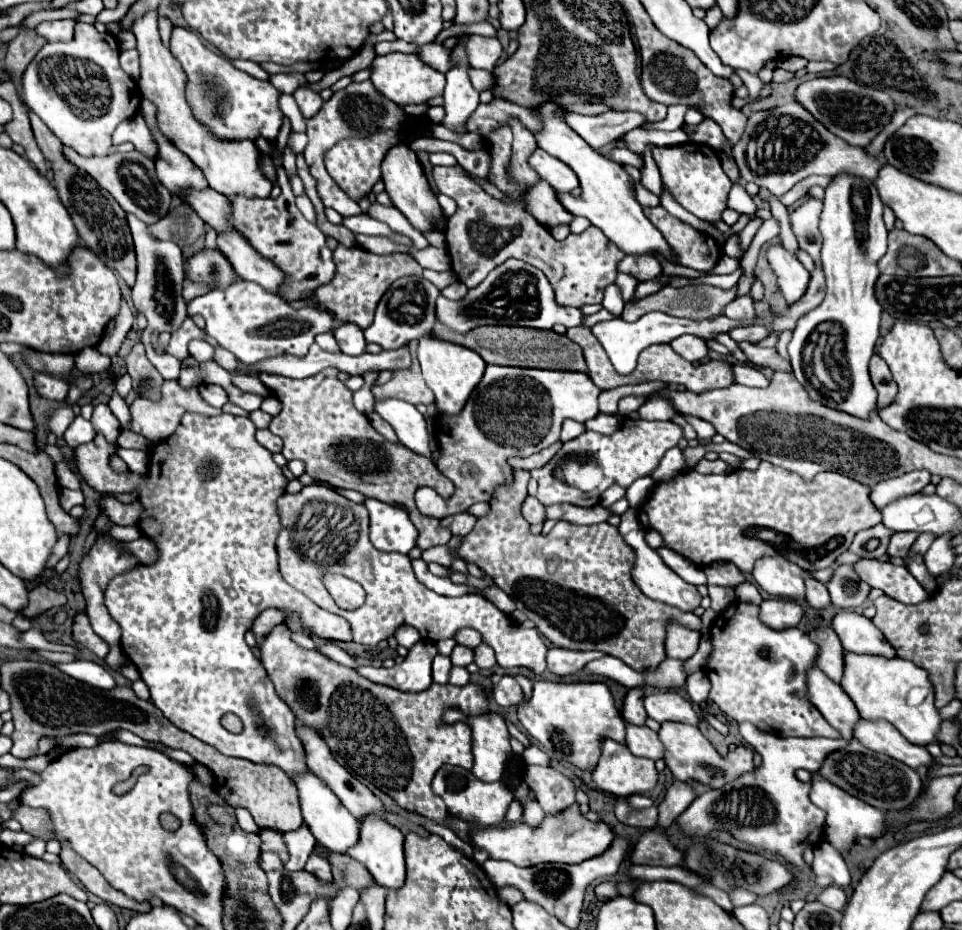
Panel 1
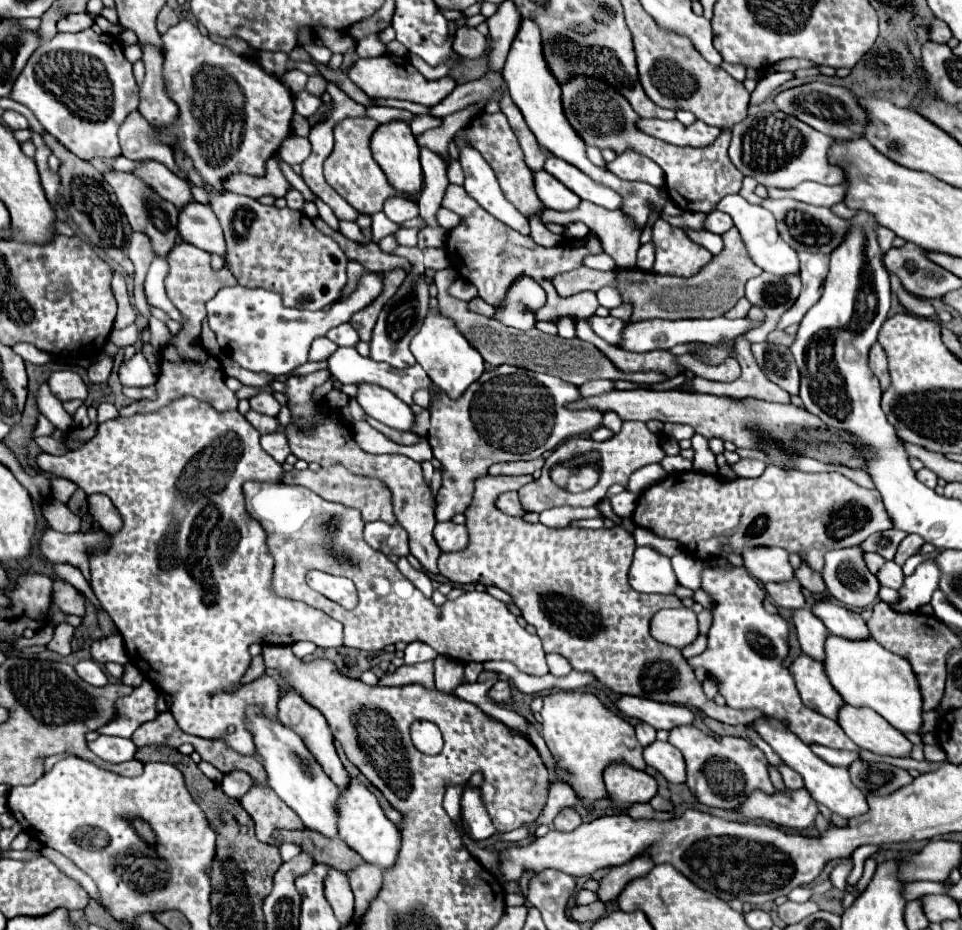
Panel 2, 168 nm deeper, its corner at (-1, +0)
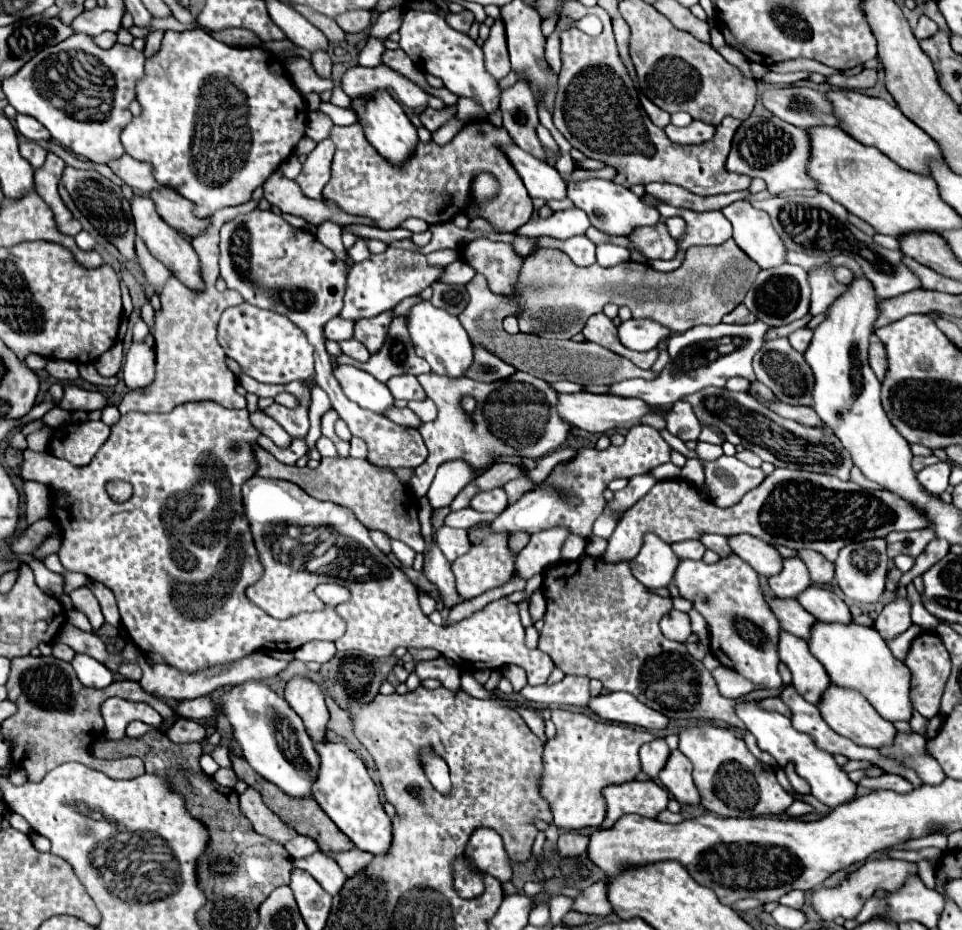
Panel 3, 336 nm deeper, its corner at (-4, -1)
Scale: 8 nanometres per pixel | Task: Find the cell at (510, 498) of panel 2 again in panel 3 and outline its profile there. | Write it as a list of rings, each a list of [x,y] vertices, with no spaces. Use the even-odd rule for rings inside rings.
[[[502,487],[492,489],[488,493],[478,493],[478,497],[474,497],[470,501],[470,507],[472,509],[482,511],[482,513],[484,511],[490,511],[494,515],[500,515],[506,509],[506,505],[508,505],[508,495],[506,495],[506,491]]]

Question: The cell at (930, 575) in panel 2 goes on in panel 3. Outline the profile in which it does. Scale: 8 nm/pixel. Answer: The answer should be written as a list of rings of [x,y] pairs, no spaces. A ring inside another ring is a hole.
[[[896,597],[892,603],[884,605],[882,613],[878,615],[874,627],[876,631],[884,637],[884,639],[892,639],[898,633],[904,633],[910,625],[910,611],[912,611],[912,603],[908,597]]]

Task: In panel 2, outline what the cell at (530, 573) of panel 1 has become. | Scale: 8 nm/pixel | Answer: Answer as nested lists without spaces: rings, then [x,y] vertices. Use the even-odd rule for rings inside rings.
[[[481,476],[475,480],[475,494],[471,506],[465,510],[465,526],[469,532],[469,548],[465,552],[449,552],[439,556],[441,574],[453,584],[483,584],[497,586],[515,598],[515,604],[523,612],[527,624],[537,628],[537,636],[543,642],[547,654],[555,652],[569,660],[573,670],[593,674],[603,686],[617,694],[641,696],[647,700],[663,704],[693,706],[703,710],[709,718],[723,724],[749,724],[763,716],[757,710],[737,710],[729,706],[719,706],[713,700],[707,700],[697,680],[693,668],[689,668],[681,650],[657,642],[649,634],[649,622],[657,610],[663,608],[681,608],[677,596],[661,594],[641,594],[629,584],[629,566],[635,552],[635,540],[629,530],[615,526],[611,530],[587,530],[587,528],[563,528],[555,530],[543,524],[527,524],[521,518],[505,516],[495,508],[495,498],[507,490],[519,490],[529,484],[531,476]]]

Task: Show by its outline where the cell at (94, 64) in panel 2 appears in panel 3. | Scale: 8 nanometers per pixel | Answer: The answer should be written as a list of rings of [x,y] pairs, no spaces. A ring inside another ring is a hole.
[[[74,33],[72,37],[64,39],[60,45],[42,49],[36,57],[32,57],[14,77],[4,79],[4,93],[8,103],[24,115],[38,119],[52,135],[52,139],[74,151],[76,155],[86,157],[94,163],[110,163],[122,157],[124,145],[120,141],[120,133],[132,121],[132,113],[128,105],[136,99],[136,85],[144,77],[144,55],[134,47],[114,43],[110,49],[102,49],[94,43],[90,35]]]

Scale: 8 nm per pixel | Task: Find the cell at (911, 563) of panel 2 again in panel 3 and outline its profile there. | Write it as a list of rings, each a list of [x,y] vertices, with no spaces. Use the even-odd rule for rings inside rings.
[[[913,583],[907,586],[907,596],[912,603],[911,619],[912,623],[917,624],[924,630],[935,629],[939,621],[932,616],[922,605],[921,598]]]

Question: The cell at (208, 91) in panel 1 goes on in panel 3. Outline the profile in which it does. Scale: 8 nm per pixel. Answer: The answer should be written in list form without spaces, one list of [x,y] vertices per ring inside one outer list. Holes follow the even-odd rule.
[[[168,29],[164,33],[164,39],[162,39],[162,45],[160,45],[160,51],[150,57],[146,61],[146,67],[144,67],[144,79],[140,81],[138,85],[138,101],[142,105],[142,115],[140,117],[134,117],[128,127],[122,131],[122,143],[126,147],[126,153],[132,155],[134,159],[138,161],[146,161],[154,167],[154,177],[156,181],[160,181],[162,185],[166,187],[172,187],[176,189],[180,195],[184,195],[186,199],[194,201],[196,203],[196,213],[198,217],[202,215],[214,215],[218,209],[222,207],[232,207],[232,205],[242,205],[246,201],[250,201],[250,195],[256,187],[260,187],[274,169],[280,167],[282,161],[286,161],[292,153],[294,153],[294,147],[296,143],[304,137],[304,129],[306,129],[306,105],[304,105],[304,99],[302,95],[294,89],[294,85],[288,81],[286,77],[286,71],[280,63],[278,57],[274,57],[272,53],[268,53],[266,49],[262,47],[230,47],[222,41],[216,41],[212,35],[204,33],[202,29],[186,29],[186,31],[172,31]]]

